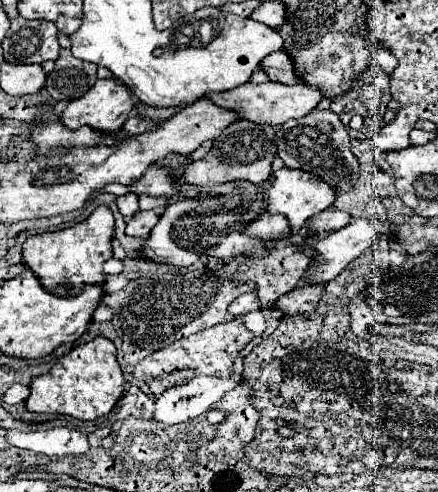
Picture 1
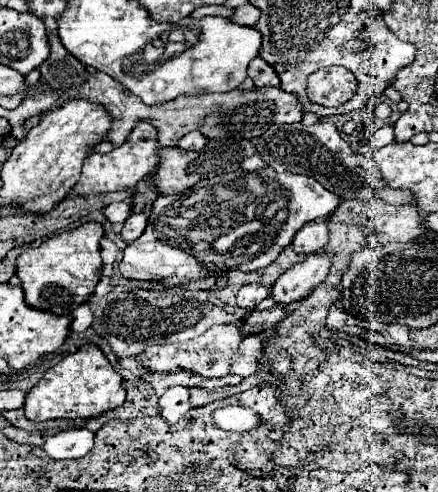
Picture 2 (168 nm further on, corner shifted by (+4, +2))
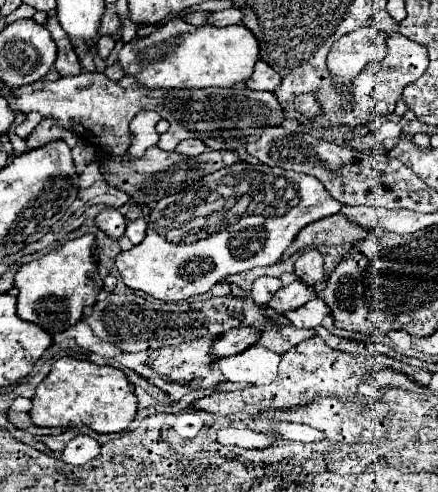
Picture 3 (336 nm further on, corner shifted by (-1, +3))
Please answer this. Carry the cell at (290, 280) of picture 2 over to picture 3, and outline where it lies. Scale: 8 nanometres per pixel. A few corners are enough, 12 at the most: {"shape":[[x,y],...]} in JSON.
{"shape":[[295,279],[267,305],[277,313],[303,307],[317,297],[315,287]]}

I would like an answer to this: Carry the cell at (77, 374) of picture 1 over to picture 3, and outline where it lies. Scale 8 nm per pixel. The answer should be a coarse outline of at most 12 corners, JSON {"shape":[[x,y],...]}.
{"shape":[[55,361],[33,397],[39,427],[125,431],[137,397],[123,371]]}

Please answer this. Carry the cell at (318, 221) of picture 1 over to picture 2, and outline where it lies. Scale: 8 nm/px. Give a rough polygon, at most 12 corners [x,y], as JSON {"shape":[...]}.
{"shape":[[324,220],[300,228],[292,248],[298,256],[324,250],[328,226]]}

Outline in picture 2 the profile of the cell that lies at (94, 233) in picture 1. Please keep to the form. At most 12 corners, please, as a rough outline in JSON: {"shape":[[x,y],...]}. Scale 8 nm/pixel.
{"shape":[[86,222],[28,248],[30,308],[72,314],[102,278],[104,230]]}

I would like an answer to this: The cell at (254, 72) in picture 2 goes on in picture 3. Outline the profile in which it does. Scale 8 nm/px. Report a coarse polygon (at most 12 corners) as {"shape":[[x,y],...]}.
{"shape":[[257,61],[247,87],[275,91],[279,73],[265,61]]}

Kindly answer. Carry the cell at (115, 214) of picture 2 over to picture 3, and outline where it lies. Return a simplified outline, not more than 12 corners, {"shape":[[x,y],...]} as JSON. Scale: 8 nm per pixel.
{"shape":[[113,207],[95,217],[109,237],[123,237],[125,217]]}

